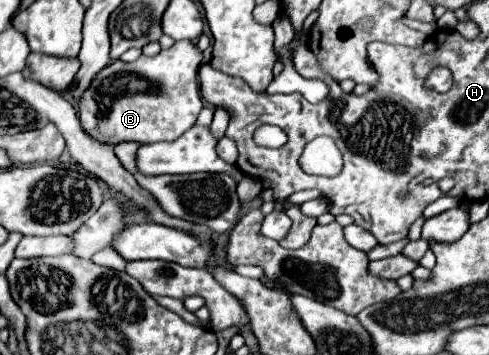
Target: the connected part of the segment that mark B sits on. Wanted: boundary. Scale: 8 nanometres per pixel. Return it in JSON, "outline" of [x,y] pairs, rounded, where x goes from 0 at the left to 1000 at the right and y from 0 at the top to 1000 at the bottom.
{"outline":[[[364,113],[356,130],[327,141],[319,158],[286,158],[274,175],[249,175],[233,169],[217,192],[209,192],[188,237],[168,259],[160,282],[164,338],[168,361],[196,394],[241,406],[249,394],[278,394],[286,406],[311,406],[311,400],[356,400],[364,394],[384,361],[401,349],[401,332],[413,310],[413,265],[405,237],[405,197],[413,180],[415,149],[405,141],[397,118],[389,113]]]}

